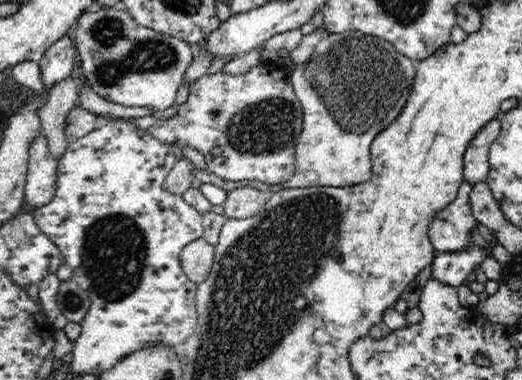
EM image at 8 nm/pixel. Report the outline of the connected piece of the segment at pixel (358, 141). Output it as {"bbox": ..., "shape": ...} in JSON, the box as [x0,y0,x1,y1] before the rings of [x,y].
{"bbox":[269,32,416,195],"shape":[[[331,32],[321,39],[307,62],[289,72],[297,98],[303,104],[303,132],[295,147],[295,174],[289,182],[271,185],[269,195],[291,188],[351,187],[372,178],[371,144],[373,139],[401,114],[416,75],[416,62],[401,54],[390,42],[359,32]]]}

